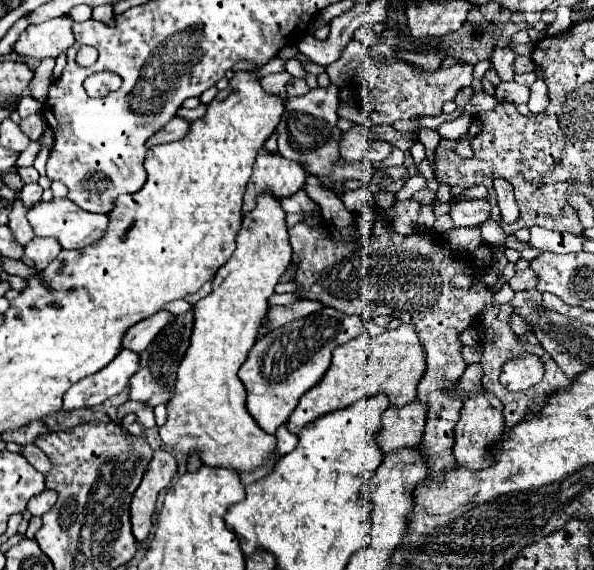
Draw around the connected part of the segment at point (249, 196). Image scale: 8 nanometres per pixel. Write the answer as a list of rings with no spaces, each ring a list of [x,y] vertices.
[[[261,153],[255,159],[253,175],[243,195],[243,213],[255,207],[255,197],[261,191],[271,191],[279,199],[293,195],[305,183],[307,171],[301,163],[281,157],[279,153]]]

